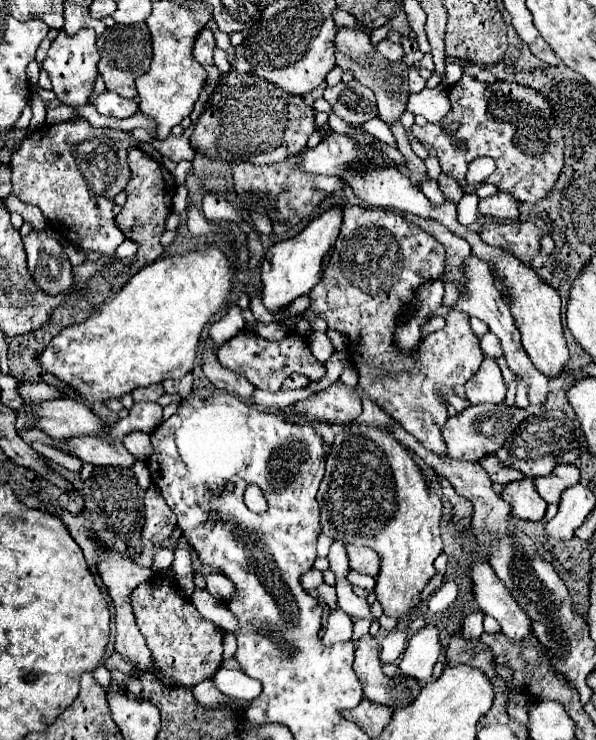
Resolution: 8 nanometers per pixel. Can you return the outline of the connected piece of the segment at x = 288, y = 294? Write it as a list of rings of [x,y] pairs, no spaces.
[[[332,208],[322,216],[314,218],[300,234],[276,242],[266,250],[260,266],[260,280],[262,280],[262,302],[270,312],[280,312],[288,308],[298,296],[308,294],[320,282],[340,232],[340,214],[342,214],[340,208]]]

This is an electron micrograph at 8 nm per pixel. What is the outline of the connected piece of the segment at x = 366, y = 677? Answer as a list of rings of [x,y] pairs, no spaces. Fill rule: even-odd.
[[[370,634],[356,640],[354,672],[362,682],[364,696],[378,704],[392,708],[406,706],[420,692],[420,684],[416,684],[416,680],[384,676],[382,662],[378,658],[378,640]]]

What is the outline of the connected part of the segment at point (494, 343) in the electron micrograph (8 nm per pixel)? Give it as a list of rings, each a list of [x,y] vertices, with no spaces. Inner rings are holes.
[[[486,332],[484,336],[480,336],[480,348],[486,356],[502,356],[500,342],[496,340],[496,336],[492,332]]]

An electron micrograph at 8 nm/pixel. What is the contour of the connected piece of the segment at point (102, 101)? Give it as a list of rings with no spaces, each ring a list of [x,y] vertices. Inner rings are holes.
[[[104,90],[102,94],[98,94],[94,106],[100,114],[114,116],[114,118],[128,118],[136,114],[136,100],[126,100],[110,90]]]

